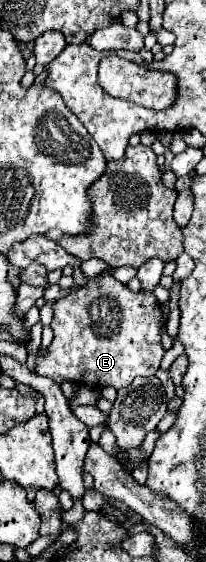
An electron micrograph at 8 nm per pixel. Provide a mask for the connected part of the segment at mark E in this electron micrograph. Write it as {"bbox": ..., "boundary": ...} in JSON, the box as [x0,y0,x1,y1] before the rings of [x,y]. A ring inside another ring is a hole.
{"bbox":[34,273,164,389],"boundary":[[[112,273],[104,279],[88,279],[86,287],[72,291],[54,305],[54,341],[44,357],[36,359],[34,373],[50,377],[56,385],[64,381],[122,389],[136,377],[150,377],[160,367],[164,357],[160,341],[162,313],[154,295],[130,291],[116,281]]]}

